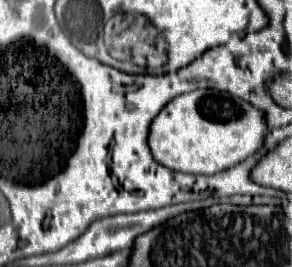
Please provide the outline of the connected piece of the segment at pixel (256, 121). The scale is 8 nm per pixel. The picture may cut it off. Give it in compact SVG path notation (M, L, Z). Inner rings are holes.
M192 90L170 100L150 128L150 150L170 170L186 174L218 174L258 152L272 128L262 110L250 102L216 90Z

